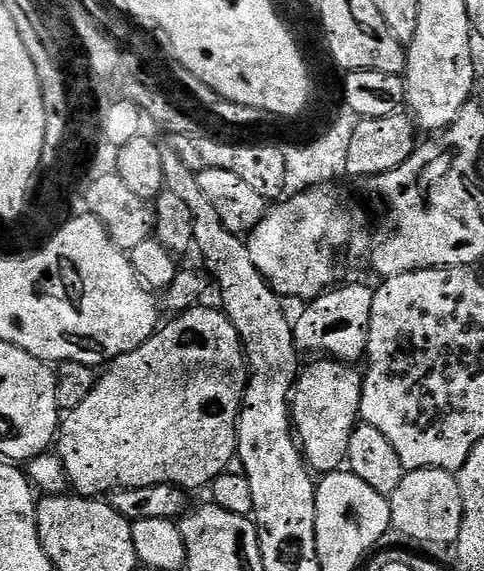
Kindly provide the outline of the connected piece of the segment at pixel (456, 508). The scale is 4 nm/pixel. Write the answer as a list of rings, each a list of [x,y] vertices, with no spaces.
[[[442,469],[409,471],[402,477],[402,485],[398,485],[398,489],[394,489],[394,493],[388,499],[388,508],[392,514],[392,527],[400,530],[406,538],[417,539],[420,543],[455,544],[458,533],[462,529],[462,517],[464,516],[460,480],[453,472]]]

